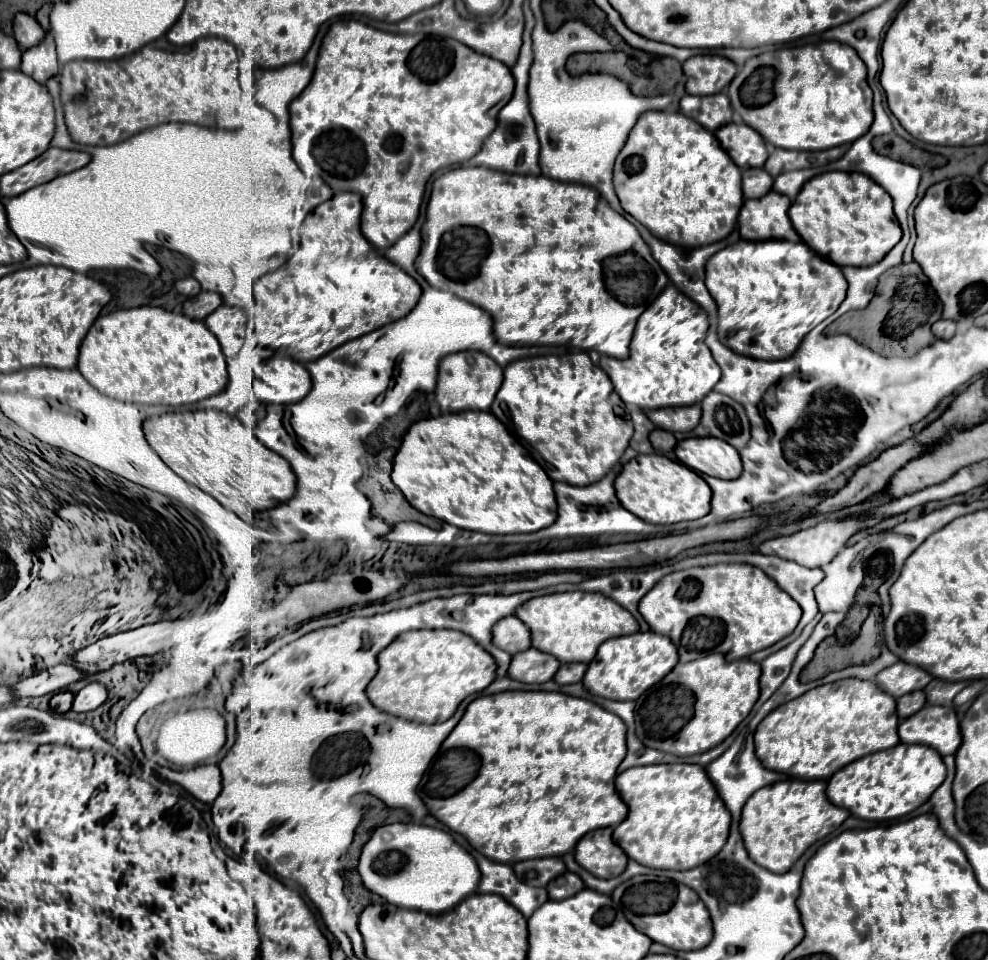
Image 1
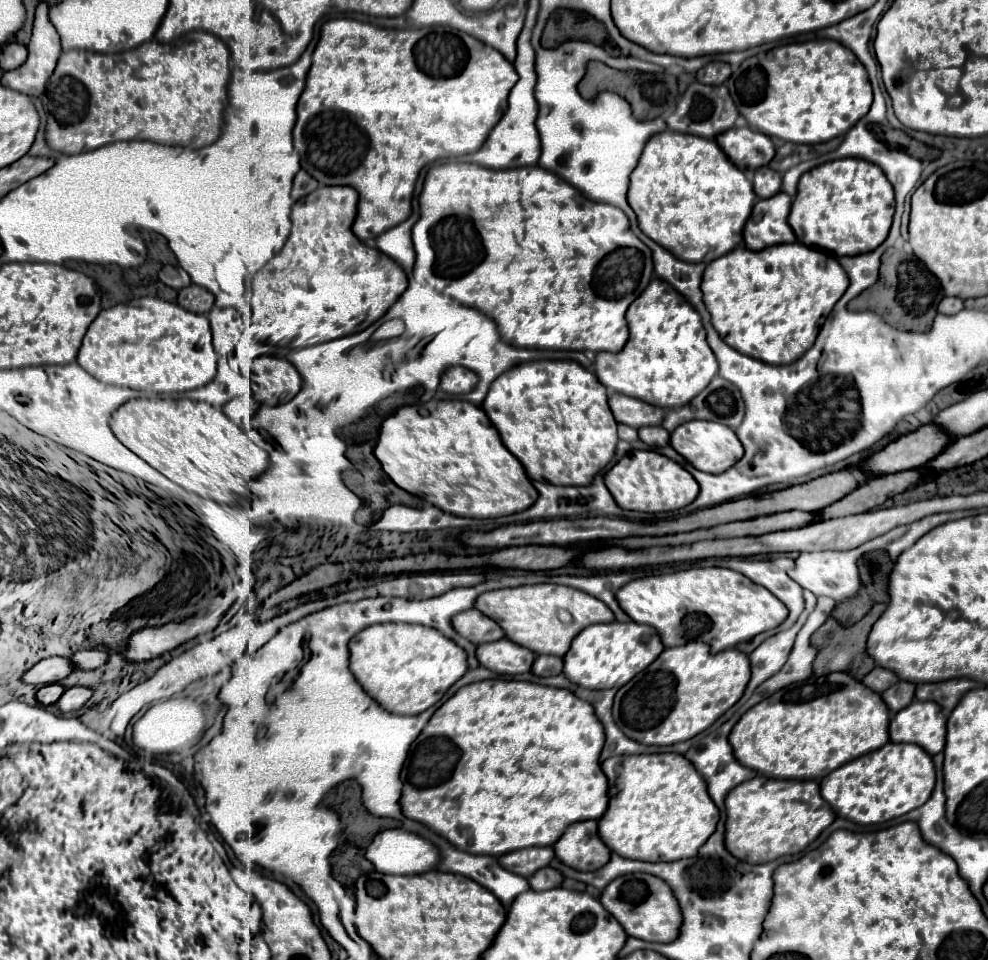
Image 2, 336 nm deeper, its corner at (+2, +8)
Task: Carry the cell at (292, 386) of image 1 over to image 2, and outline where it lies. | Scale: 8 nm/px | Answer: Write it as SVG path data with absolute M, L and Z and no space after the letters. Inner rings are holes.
M257 357L249 381L259 387L259 401L267 405L281 405L291 401L301 389L301 375L287 359Z

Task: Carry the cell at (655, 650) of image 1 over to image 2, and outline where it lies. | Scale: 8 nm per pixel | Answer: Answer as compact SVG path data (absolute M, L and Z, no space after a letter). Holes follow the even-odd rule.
M635 621L629 623L599 623L585 627L571 643L571 649L563 657L565 667L563 673L569 681L587 687L587 689L619 689L629 683L637 673L645 671L663 651L661 637L649 625L639 625Z

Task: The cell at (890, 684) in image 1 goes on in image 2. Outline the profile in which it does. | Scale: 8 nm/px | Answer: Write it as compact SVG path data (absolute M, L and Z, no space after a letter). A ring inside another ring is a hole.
M875 667L869 675L865 675L865 679L863 679L863 683L869 687L869 689L873 689L873 691L877 691L877 693L883 693L885 689L889 689L889 685L895 685L899 681L899 677L893 673L893 671L889 671L889 669L883 669L883 667Z

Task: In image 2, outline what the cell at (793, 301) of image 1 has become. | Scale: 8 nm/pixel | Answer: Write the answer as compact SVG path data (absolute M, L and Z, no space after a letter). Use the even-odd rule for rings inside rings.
M793 243L761 251L733 249L705 267L701 291L713 327L729 347L769 365L787 365L815 343L821 325L847 285L847 273L837 259Z

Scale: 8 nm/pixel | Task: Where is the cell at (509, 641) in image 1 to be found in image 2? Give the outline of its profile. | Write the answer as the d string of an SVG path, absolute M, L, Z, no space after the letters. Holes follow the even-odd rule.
M469 609L469 611L463 611L463 613L455 615L453 617L453 627L459 635L473 641L475 645L497 641L497 639L505 637L503 629L493 619L485 617L479 609Z

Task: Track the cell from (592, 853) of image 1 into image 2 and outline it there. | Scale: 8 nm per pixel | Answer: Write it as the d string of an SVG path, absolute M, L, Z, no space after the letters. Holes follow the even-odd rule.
M581 821L569 825L553 849L565 865L577 871L597 871L611 857L609 847L597 833L597 821Z

